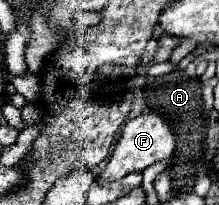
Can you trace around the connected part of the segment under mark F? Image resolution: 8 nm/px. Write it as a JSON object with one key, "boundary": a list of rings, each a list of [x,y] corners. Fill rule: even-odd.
{"boundary":[[[147,113],[147,115],[135,117],[123,127],[123,133],[117,141],[117,147],[115,147],[107,167],[97,175],[97,181],[101,181],[101,185],[103,185],[109,181],[117,181],[117,179],[133,173],[133,171],[143,171],[149,165],[153,165],[155,161],[171,157],[173,149],[175,149],[175,133],[161,115]]]}

